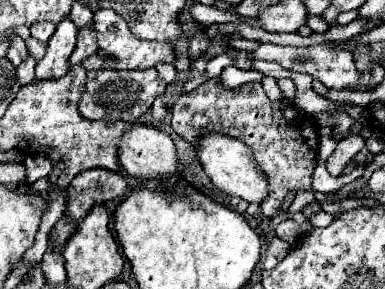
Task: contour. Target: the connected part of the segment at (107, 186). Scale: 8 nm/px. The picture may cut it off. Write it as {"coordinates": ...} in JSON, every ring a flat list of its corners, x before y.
{"coordinates":[[91,169,79,173,67,187,67,209,65,215,81,221,85,213,91,209,95,203,105,203,117,197,127,195,127,181,113,171,107,169]]}

